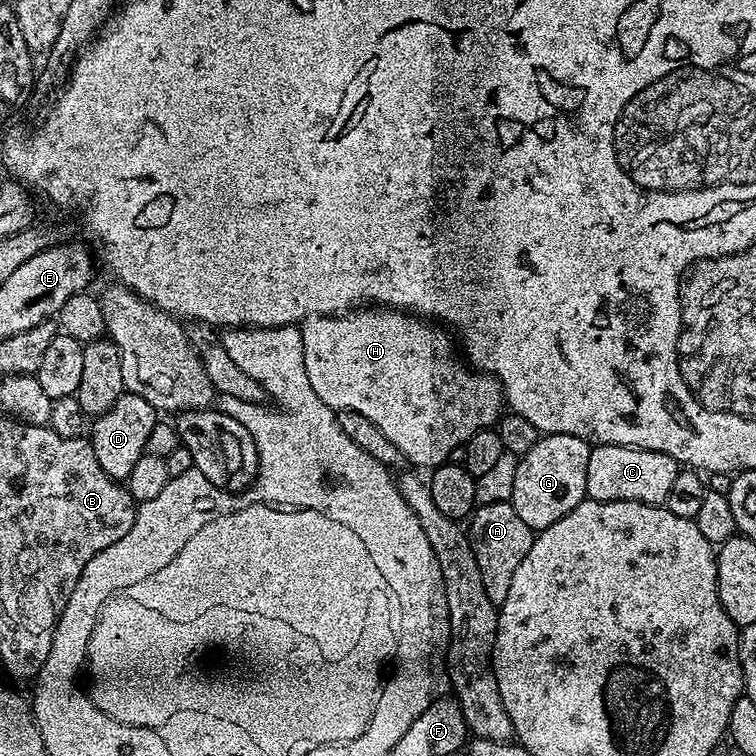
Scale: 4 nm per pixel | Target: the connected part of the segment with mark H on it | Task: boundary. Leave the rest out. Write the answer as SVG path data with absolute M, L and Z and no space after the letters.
M361 306L339 316L310 316L299 325L299 330L302 334L302 350L306 358L306 375L310 377L310 386L314 386L314 394L318 394L318 398L322 398L322 402L326 402L326 406L335 408L337 412L355 410L356 413L370 418L370 422L374 422L374 426L378 426L378 430L382 430L382 434L386 434L386 438L390 438L390 442L394 442L394 446L398 446L398 450L402 450L405 461L409 465L417 464L417 466L412 465L417 469L431 470L447 464L448 455L450 450L454 450L454 446L464 446L470 437L481 432L483 428L493 427L505 411L504 389L500 387L499 380L487 372L473 370L461 357L460 361L456 357L457 345L454 343L453 337L439 323L405 314L395 308Z

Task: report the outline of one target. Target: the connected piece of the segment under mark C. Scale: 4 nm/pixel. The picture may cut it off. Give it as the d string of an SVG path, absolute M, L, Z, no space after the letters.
M598 444L592 448L590 462L586 462L586 496L589 500L625 500L663 505L670 494L670 486L674 486L674 478L678 478L680 469L681 465L677 464L674 458L670 458L670 454L621 444Z

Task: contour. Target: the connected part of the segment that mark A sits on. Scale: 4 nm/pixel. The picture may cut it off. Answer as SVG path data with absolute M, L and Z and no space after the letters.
M509 501L480 504L470 517L470 535L474 546L474 558L478 558L478 570L482 570L482 586L486 586L486 594L490 602L499 605L506 602L506 594L510 586L514 586L514 573L526 558L526 550L530 550L534 530L522 522L518 510Z

